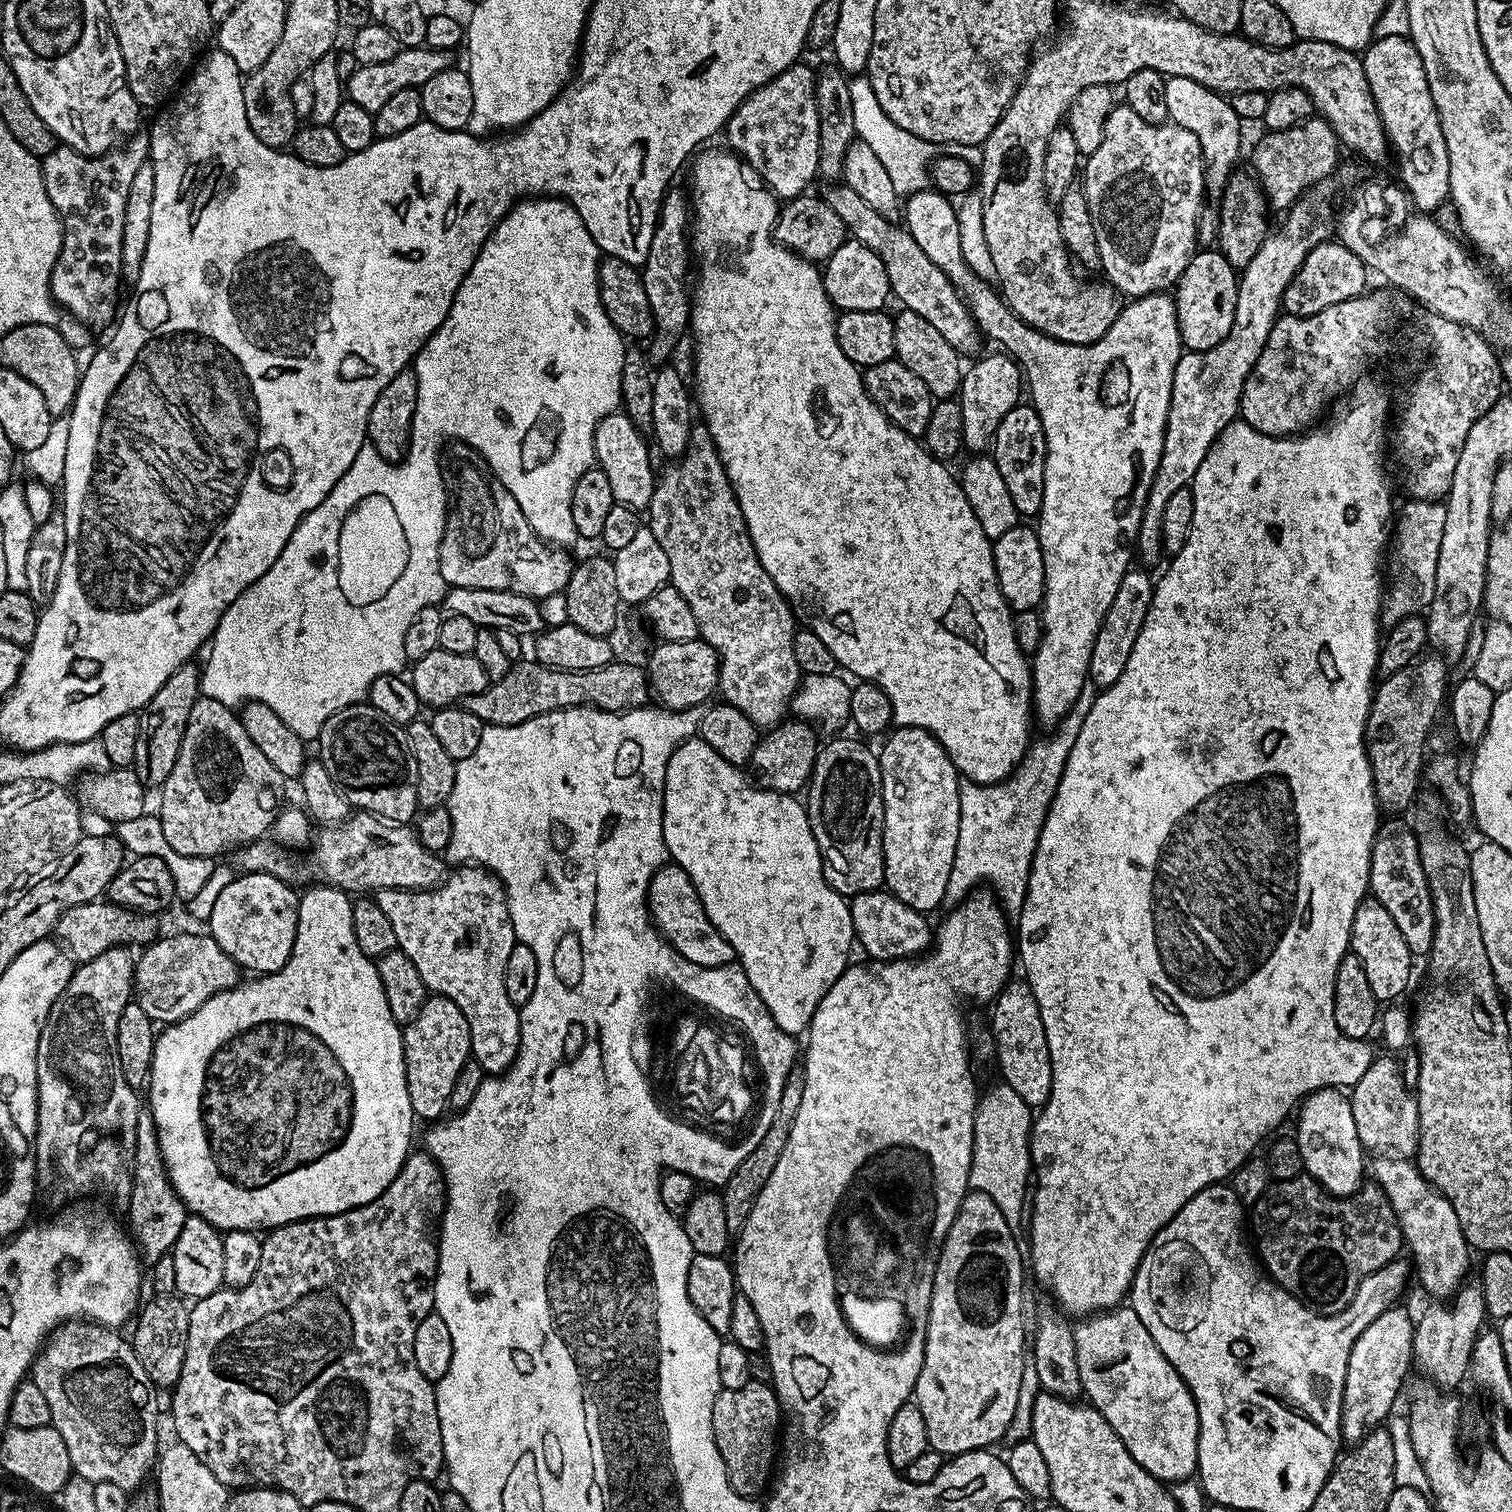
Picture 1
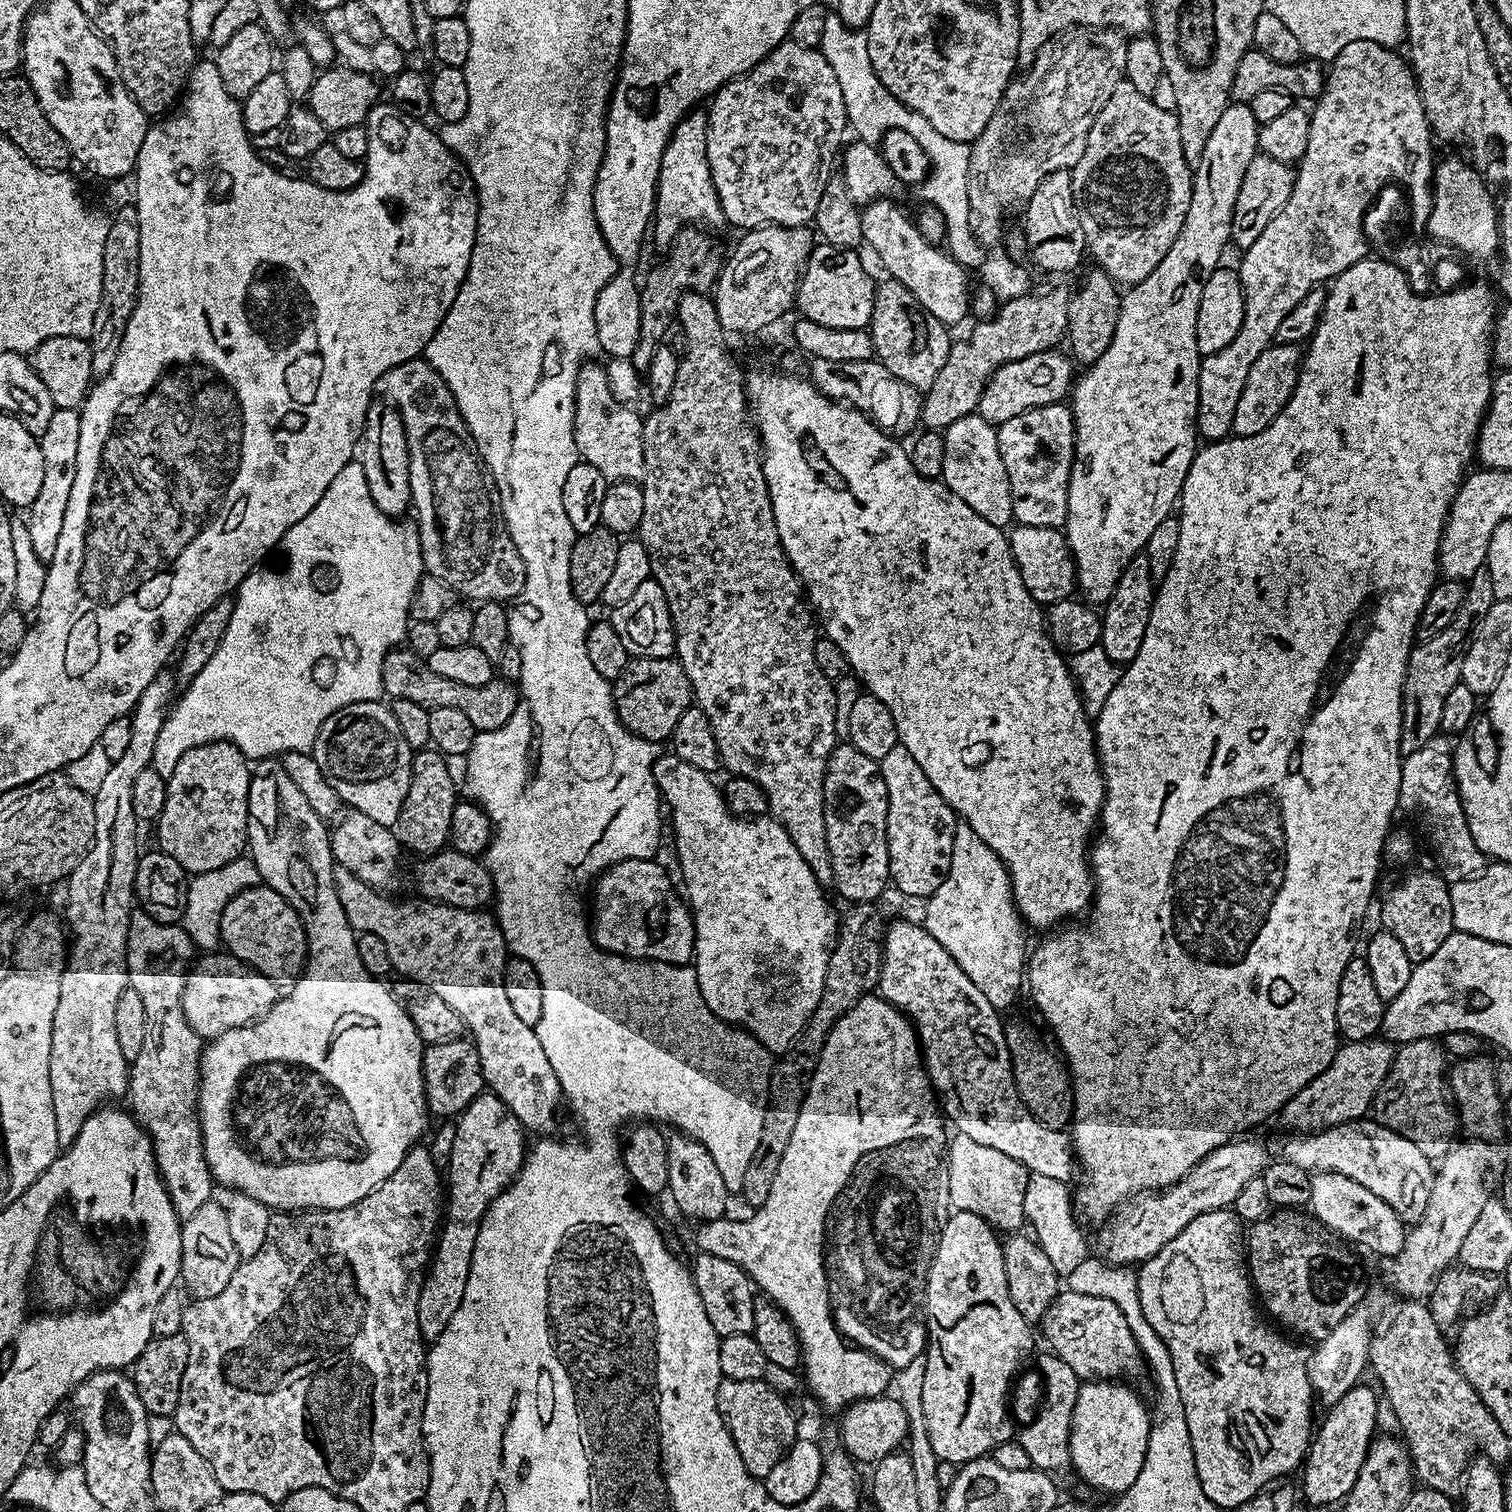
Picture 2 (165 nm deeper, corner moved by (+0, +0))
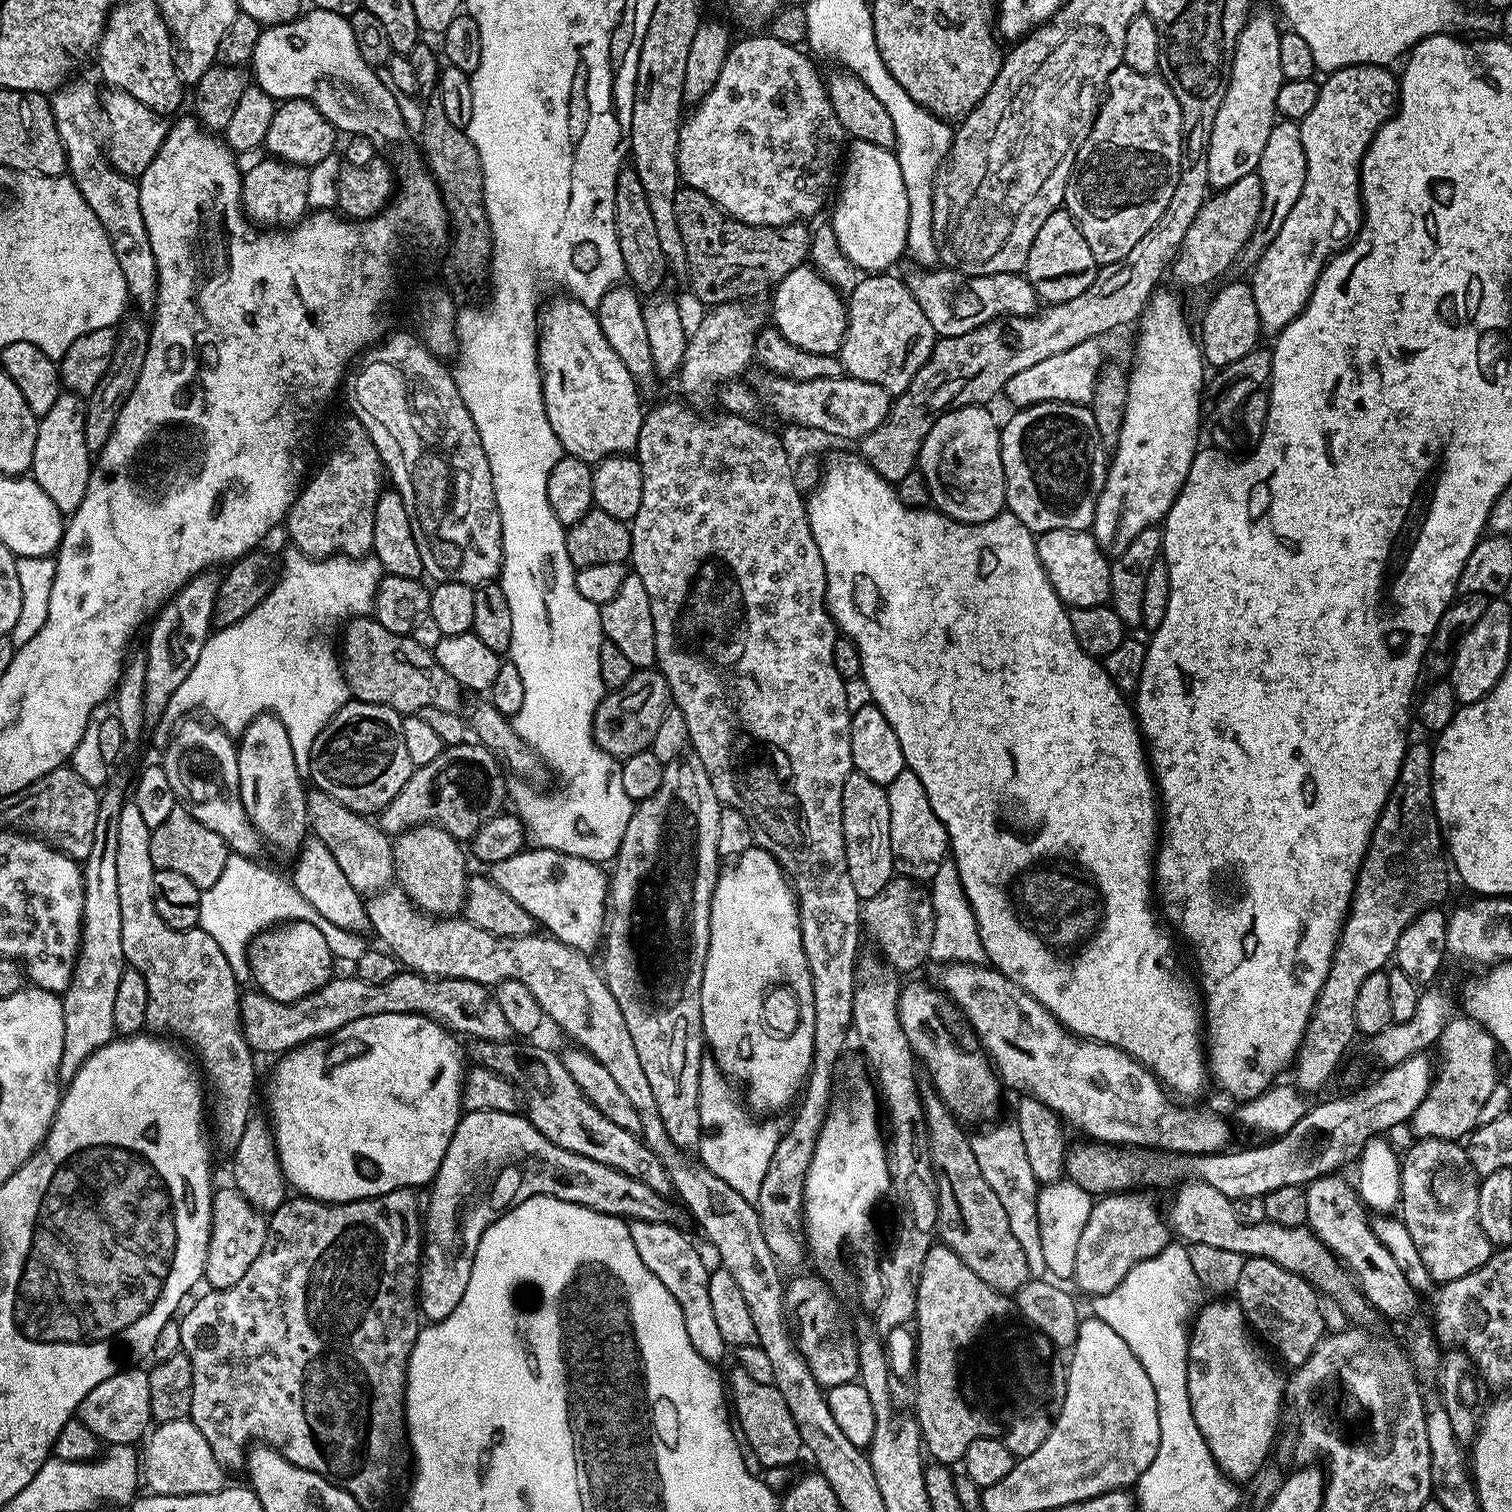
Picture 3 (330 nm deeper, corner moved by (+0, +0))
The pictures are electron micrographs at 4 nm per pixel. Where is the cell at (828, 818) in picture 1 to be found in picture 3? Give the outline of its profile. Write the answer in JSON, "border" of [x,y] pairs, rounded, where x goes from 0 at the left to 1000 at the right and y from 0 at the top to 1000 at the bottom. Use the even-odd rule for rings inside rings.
{"border":[[[565,509],[560,515],[560,520],[557,522],[557,549],[560,557],[560,573],[562,575],[562,584],[567,591],[569,597],[578,594],[590,582],[591,569],[589,560],[589,530],[587,522],[581,517],[575,517],[569,511]]]}

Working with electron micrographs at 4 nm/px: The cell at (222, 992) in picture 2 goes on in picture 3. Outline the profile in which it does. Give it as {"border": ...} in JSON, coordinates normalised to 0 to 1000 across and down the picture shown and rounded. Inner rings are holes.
{"border":[[[269,642],[263,642],[258,649],[252,651],[239,649],[233,644],[224,646],[216,648],[212,653],[208,655],[208,657],[202,657],[202,660],[191,664],[175,659],[171,655],[167,655],[165,659],[163,657],[159,663],[159,681],[167,696],[192,696],[194,693],[204,690],[211,685],[217,685],[237,673],[250,671],[276,671],[290,676],[300,684],[310,685],[312,688],[336,689],[339,687],[337,676],[335,676],[332,665],[329,665],[328,662],[328,657],[322,651],[306,647],[290,648],[287,646],[277,646],[276,643]]]}

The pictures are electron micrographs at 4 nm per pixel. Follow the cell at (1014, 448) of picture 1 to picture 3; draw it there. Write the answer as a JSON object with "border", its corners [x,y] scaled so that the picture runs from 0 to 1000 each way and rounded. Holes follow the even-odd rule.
{"border":[[[689,266],[669,274],[661,283],[666,338],[683,353],[694,351],[720,351],[734,306],[733,297],[726,287],[722,269]]]}

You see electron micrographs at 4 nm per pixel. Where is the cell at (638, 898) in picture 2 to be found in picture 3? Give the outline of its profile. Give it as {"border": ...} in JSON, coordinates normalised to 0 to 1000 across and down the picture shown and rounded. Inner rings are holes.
{"border":[[[350,560],[346,563],[340,565],[340,567],[335,567],[335,570],[329,570],[325,572],[324,581],[329,586],[329,589],[335,589],[345,602],[351,604],[353,609],[355,612],[360,611],[359,616],[371,622],[374,626],[382,627],[383,630],[392,631],[392,629],[397,626],[401,609],[402,608],[402,599],[403,593],[402,592],[402,585],[403,579],[399,577],[396,571],[388,567],[382,567],[377,565],[372,565],[366,561]]]}

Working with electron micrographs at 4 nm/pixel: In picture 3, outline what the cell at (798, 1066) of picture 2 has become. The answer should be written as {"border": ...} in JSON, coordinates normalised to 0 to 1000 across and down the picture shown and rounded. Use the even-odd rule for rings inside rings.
{"border":[[[591,579],[587,585],[578,594],[571,596],[570,614],[580,624],[581,632],[595,644],[608,640],[615,633],[616,621],[618,615],[618,599],[616,591],[610,584],[601,582],[600,579]]]}

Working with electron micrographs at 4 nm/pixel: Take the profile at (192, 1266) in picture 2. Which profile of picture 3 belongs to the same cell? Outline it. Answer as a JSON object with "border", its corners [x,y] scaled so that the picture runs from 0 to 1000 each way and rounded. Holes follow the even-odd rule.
{"border":[[[155,784],[144,785],[140,790],[140,813],[138,829],[135,835],[134,846],[141,853],[155,851],[165,840],[165,837],[171,829],[173,829],[173,824],[177,818],[177,807],[175,802],[171,801]]]}

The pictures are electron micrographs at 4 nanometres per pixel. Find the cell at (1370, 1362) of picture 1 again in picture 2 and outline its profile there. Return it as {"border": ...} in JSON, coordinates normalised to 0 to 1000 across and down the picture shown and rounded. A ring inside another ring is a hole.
{"border":[[[900,914],[897,917],[890,919],[885,927],[882,927],[878,932],[876,940],[872,940],[869,949],[865,956],[865,962],[862,964],[861,974],[862,974],[862,989],[868,995],[878,995],[880,992],[888,993],[892,987],[898,979],[899,973],[901,968],[903,966],[905,958],[909,953],[911,945],[909,940],[909,927],[911,921],[909,917],[904,918],[904,915]]]}

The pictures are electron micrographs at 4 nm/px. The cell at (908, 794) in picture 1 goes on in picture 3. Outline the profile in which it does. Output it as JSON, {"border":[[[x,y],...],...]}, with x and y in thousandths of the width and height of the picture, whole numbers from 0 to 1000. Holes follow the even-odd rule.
{"border":[[[599,509],[586,521],[589,530],[589,560],[592,576],[601,582],[616,583],[628,563],[626,549],[618,538],[615,528],[612,528],[612,522],[610,517],[607,517],[607,512]]]}

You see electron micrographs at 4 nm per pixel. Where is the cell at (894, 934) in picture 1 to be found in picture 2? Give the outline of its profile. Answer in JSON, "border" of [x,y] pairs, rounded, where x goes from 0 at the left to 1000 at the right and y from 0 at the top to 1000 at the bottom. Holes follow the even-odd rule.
{"border":[[[593,608],[585,613],[585,633],[581,656],[603,675],[606,687],[608,688],[611,706],[614,707],[614,714],[616,715],[624,737],[628,741],[629,745],[630,743],[630,746],[633,749],[643,753],[649,758],[655,758],[661,763],[672,767],[681,776],[708,781],[709,774],[711,776],[713,772],[709,755],[703,748],[689,745],[689,742],[687,742],[687,739],[684,739],[684,737],[679,734],[671,716],[669,700],[665,692],[662,670],[642,649],[642,647],[623,627],[622,624],[613,616],[610,610]]]}

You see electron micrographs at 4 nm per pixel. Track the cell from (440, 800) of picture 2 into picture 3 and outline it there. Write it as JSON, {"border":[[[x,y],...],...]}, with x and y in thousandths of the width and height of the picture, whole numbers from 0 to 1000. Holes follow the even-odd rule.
{"border":[[[278,545],[276,548],[270,548],[265,550],[264,553],[259,556],[260,561],[260,573],[261,574],[261,581],[263,583],[263,587],[270,592],[271,595],[278,601],[278,603],[286,607],[302,607],[305,605],[307,599],[307,592],[308,591],[308,586],[310,585],[310,575],[307,575],[307,566],[308,569],[308,563],[306,562],[305,556],[301,556],[295,548],[292,548],[290,545]]]}

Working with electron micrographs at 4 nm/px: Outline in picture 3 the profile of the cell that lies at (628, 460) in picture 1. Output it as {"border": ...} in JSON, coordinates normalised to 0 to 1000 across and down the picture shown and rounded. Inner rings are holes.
{"border":[[[370,195],[363,201],[362,199],[356,209],[354,237],[357,239],[357,254],[360,257],[361,276],[364,282],[366,282],[366,287],[369,287],[371,297],[383,304],[396,306],[402,302],[420,300],[427,274],[427,270],[423,268],[424,257],[417,245],[414,245],[411,237],[406,234],[406,229],[401,226],[396,208],[379,196]]]}

